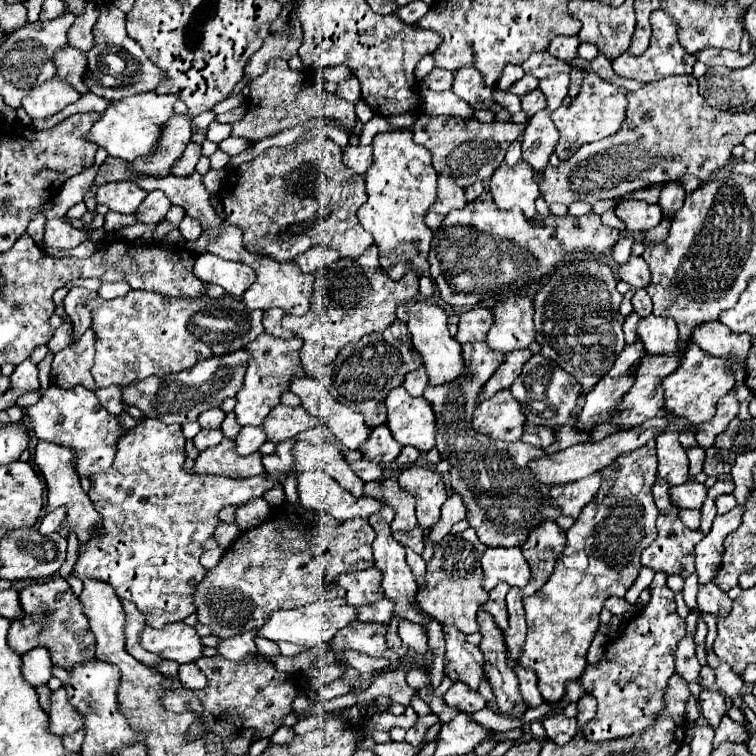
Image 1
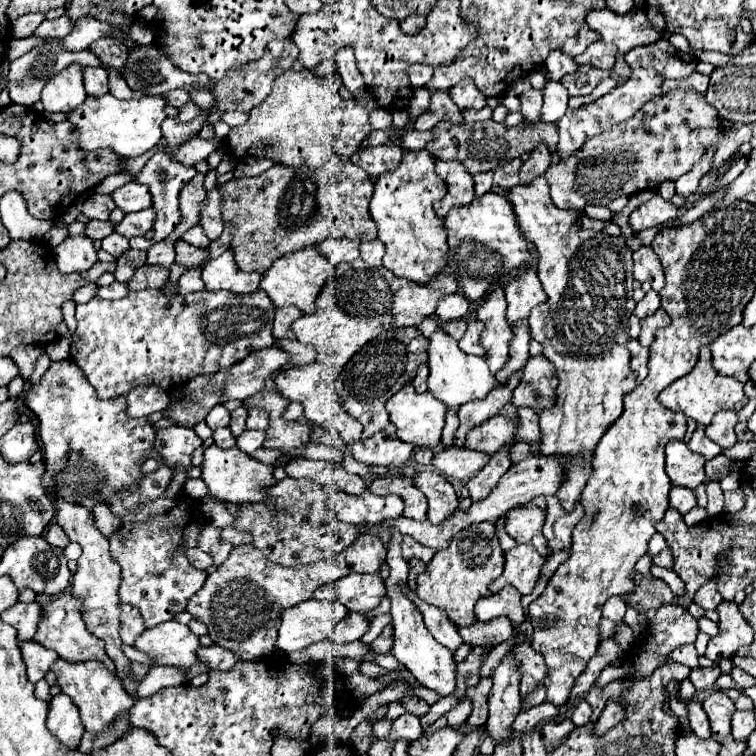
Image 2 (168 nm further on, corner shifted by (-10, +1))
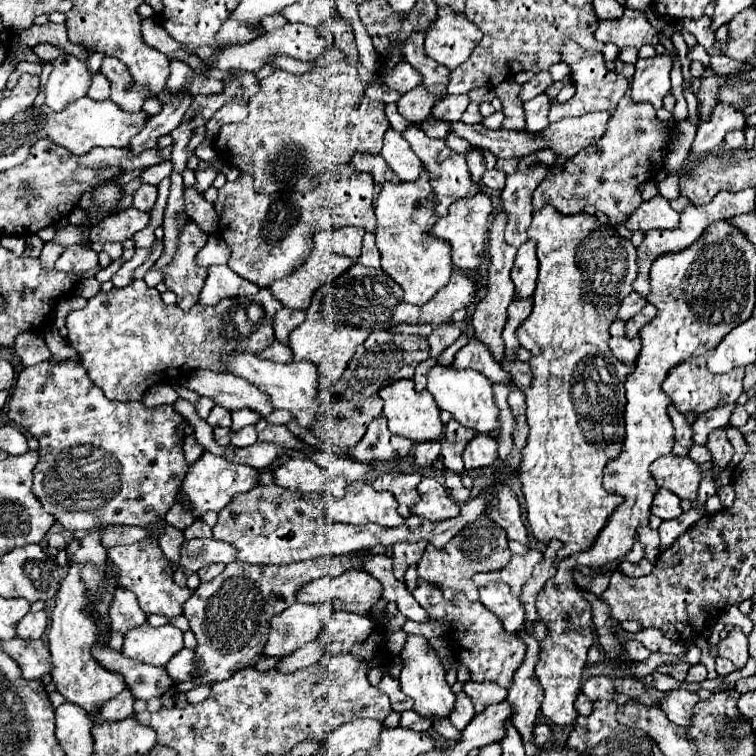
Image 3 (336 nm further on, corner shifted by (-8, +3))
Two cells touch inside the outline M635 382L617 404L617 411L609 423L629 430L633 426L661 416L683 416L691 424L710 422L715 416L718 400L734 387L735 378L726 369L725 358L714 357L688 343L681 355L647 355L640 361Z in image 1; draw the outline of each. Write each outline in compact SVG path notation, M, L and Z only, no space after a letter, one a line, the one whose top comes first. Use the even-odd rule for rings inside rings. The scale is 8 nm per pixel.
M688 343L679 355L679 366L663 380L663 409L672 416L683 416L691 424L700 425L710 422L715 416L718 400L734 387L735 378L726 369L725 358L714 357L698 347Z
M644 354L640 361L640 367L637 375L633 376L635 382L630 388L629 392L626 392L622 401L617 404L617 411L611 417L609 423L617 425L619 428L629 430L633 426L639 426L640 424L650 420L654 417L672 416L670 412L663 409L664 405L664 393L663 380L666 376L674 372L674 369L679 366L679 355L647 355Z

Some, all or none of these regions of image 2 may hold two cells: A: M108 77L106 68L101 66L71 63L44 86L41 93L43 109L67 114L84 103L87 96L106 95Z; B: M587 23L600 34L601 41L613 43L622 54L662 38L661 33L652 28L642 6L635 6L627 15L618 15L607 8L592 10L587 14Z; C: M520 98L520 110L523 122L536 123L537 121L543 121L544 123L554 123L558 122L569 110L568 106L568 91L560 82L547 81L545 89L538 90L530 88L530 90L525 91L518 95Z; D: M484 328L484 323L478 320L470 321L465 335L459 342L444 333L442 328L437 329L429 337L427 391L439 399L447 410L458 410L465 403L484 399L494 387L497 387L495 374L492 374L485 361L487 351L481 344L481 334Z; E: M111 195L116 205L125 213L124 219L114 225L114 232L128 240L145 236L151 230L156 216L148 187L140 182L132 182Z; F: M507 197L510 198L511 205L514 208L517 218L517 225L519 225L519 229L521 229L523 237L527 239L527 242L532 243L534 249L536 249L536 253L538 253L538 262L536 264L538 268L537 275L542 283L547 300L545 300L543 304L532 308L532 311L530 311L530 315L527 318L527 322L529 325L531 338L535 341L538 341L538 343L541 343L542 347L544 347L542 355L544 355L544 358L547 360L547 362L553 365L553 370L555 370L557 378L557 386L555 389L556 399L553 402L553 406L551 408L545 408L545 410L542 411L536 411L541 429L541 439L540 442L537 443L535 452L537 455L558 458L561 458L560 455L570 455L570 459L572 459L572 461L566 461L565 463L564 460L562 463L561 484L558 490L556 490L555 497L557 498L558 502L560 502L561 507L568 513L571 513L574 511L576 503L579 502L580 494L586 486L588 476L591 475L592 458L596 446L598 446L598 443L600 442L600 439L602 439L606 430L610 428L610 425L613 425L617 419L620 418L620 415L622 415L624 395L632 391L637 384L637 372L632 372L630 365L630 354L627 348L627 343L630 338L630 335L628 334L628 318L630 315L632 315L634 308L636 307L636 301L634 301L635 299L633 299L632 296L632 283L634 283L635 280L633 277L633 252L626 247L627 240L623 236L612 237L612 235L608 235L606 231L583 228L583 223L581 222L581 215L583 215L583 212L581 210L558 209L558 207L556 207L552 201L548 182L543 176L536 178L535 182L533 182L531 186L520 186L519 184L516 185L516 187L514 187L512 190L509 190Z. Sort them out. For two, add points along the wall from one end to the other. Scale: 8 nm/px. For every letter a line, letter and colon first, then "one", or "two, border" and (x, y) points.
A: two, border (85, 66), (82, 74), (84, 90), (87, 95)
B: one
C: two, border (543, 90), (541, 105), (540, 119)
D: two, border (458, 342), (457, 345), (465, 353), (476, 354), (484, 358)
E: two, border (152, 207), (149, 206), (125, 214)
F: one

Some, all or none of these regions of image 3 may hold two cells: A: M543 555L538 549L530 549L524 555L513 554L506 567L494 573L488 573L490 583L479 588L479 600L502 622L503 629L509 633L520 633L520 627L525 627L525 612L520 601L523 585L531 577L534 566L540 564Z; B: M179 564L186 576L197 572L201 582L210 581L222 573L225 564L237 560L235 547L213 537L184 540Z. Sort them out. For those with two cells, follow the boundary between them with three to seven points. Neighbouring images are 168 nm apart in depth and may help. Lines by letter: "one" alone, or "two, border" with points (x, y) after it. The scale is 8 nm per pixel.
A: two, border (491, 582), (504, 582), (518, 598)
B: two, border (224, 564), (222, 562), (209, 563), (196, 571)

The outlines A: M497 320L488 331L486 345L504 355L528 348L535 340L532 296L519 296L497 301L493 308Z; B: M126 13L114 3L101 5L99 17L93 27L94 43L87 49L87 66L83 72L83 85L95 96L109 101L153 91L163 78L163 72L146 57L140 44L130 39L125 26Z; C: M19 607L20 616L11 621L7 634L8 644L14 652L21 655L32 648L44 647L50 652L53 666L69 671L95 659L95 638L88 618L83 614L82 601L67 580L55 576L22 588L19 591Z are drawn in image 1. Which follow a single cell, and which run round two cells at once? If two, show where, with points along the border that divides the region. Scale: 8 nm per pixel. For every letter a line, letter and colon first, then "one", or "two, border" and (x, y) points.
A: one
B: one
C: one

